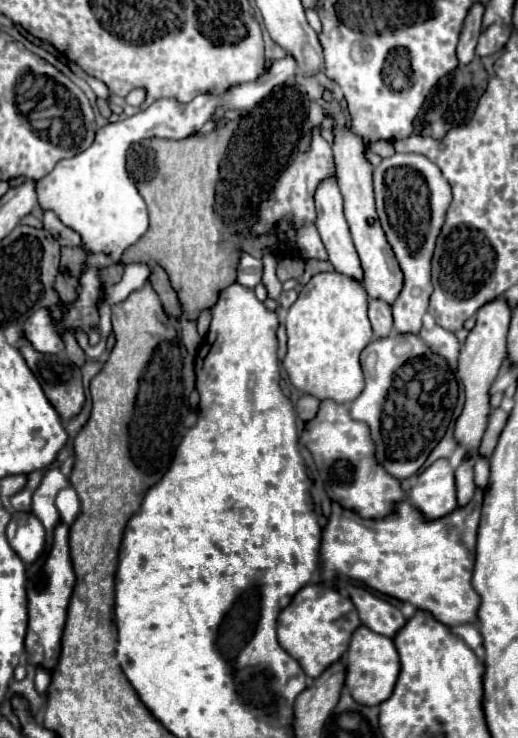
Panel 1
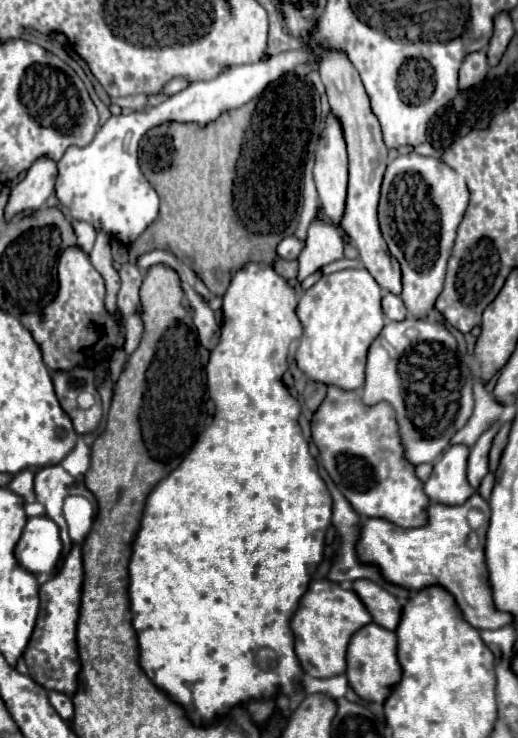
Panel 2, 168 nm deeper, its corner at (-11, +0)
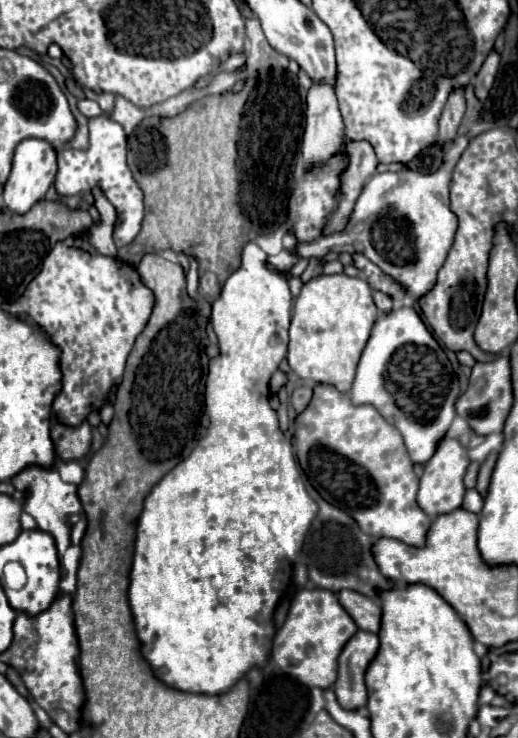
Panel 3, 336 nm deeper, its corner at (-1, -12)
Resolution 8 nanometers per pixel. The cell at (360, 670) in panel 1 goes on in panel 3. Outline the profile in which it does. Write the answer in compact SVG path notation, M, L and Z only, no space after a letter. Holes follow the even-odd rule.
M358 630L344 646L338 658L338 680L334 682L334 692L342 708L358 710L366 706L364 674L378 648L378 636L364 630Z

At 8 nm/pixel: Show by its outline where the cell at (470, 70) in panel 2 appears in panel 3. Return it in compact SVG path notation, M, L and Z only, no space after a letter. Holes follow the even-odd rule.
M454 88L454 92L448 96L448 102L440 116L440 140L438 140L440 144L446 144L448 140L454 138L464 112L466 112L464 88Z

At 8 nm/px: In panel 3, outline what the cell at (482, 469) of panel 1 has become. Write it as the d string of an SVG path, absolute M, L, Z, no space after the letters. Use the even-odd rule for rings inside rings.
M466 490L462 508L468 512L474 512L474 514L478 514L482 510L482 496L478 494L478 490Z

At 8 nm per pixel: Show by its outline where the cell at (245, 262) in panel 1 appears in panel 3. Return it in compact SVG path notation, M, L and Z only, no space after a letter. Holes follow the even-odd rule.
M438 168L434 174L416 170L374 174L356 200L354 214L344 232L298 242L294 250L284 248L280 254L268 256L268 262L280 272L288 272L302 258L310 260L328 252L360 252L394 278L410 300L418 302L434 286L436 272L444 264L458 228L458 216L450 210L450 172Z

